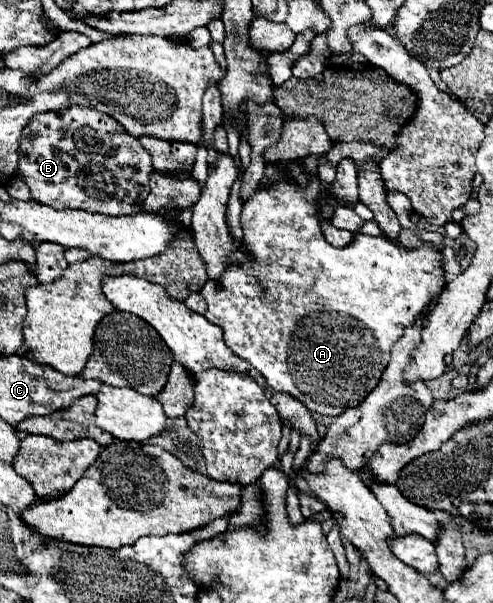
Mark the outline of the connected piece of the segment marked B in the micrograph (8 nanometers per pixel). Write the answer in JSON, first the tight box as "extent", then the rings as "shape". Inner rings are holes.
{"extent":[17,104,153,216],"shape":[[[73,104],[73,106],[63,108],[63,110],[51,110],[51,112],[31,116],[29,124],[23,128],[21,138],[19,138],[19,166],[17,166],[17,172],[23,176],[25,184],[29,186],[31,196],[39,202],[47,202],[49,206],[55,206],[55,208],[81,208],[81,210],[91,210],[91,212],[109,214],[109,216],[125,216],[125,214],[135,214],[135,212],[143,210],[143,202],[149,194],[149,178],[153,174],[153,168],[151,168],[151,154],[141,146],[139,138],[131,136],[123,126],[119,126],[119,122],[115,118],[111,118],[105,112],[95,110],[93,106]]]}

